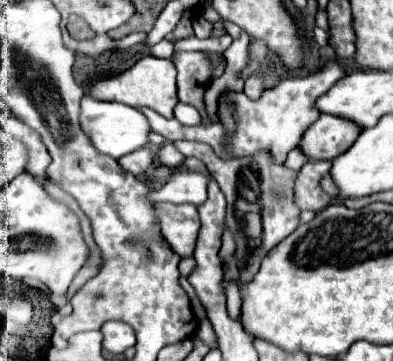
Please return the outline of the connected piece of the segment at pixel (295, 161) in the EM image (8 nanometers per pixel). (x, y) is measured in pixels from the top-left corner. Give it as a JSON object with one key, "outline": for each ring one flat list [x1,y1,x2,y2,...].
{"outline":[[293,148,291,154,287,156,285,166,287,166,287,168,293,168,293,170,299,170,307,160,309,160,309,158,303,156,303,150,301,150,301,148]]}

